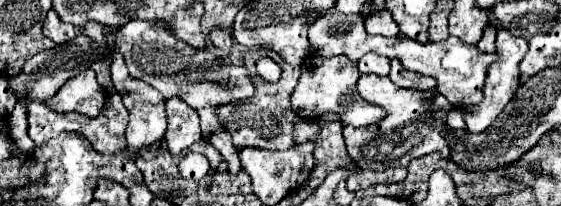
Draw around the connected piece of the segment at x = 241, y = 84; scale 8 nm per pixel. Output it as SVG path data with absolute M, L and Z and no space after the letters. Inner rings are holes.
M130 20L128 24L120 28L108 28L108 26L100 26L98 22L88 22L88 26L80 26L80 34L92 38L94 42L98 42L98 46L106 46L106 50L110 52L110 58L114 56L114 52L120 52L126 60L128 74L156 88L164 96L164 100L178 96L188 106L192 106L200 114L200 128L202 128L204 140L208 140L222 154L222 158L228 162L230 172L240 170L238 150L232 144L228 132L220 126L218 118L214 116L214 106L254 96L254 86L246 68L218 64L212 52L194 50L192 46L176 40L164 24ZM106 30L112 30L112 34L116 34L116 50L112 50L112 44L108 42L104 34Z

